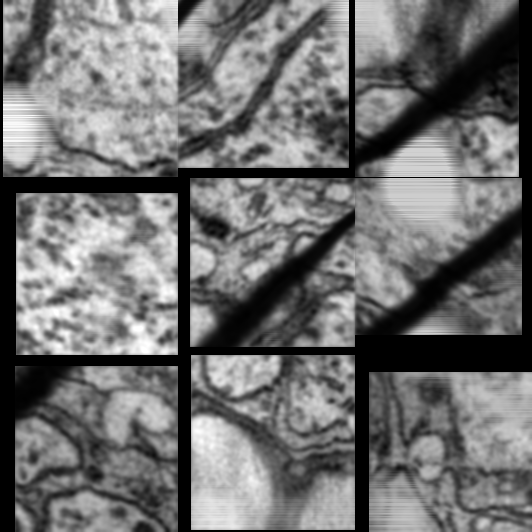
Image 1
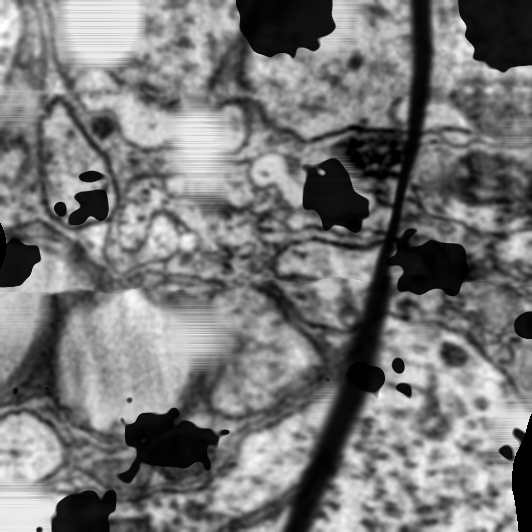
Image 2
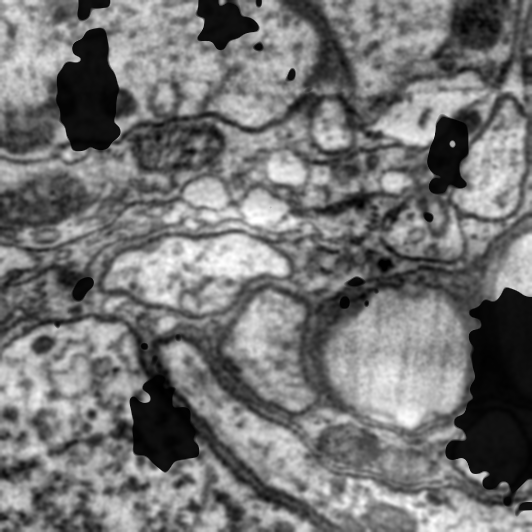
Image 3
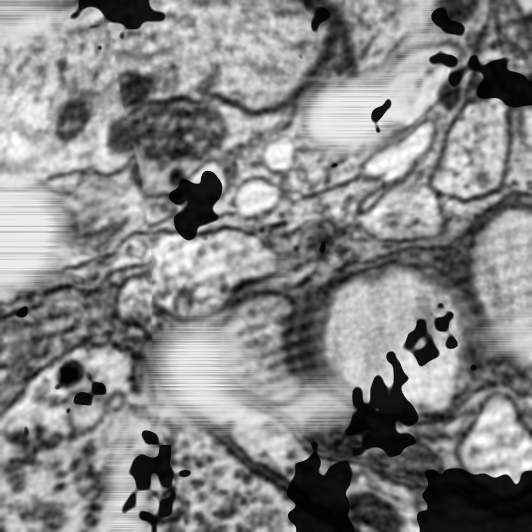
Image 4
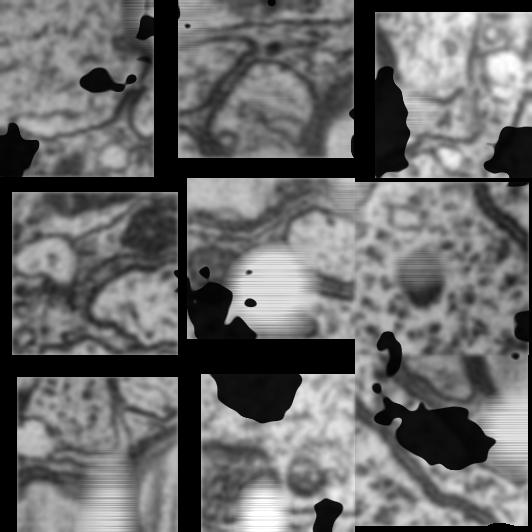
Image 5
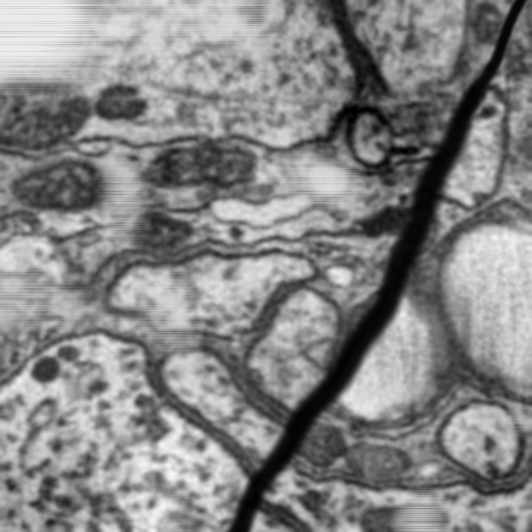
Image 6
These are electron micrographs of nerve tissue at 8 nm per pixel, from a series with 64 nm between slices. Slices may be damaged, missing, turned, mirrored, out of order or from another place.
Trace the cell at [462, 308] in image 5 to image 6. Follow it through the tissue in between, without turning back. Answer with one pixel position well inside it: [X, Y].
[119, 499]

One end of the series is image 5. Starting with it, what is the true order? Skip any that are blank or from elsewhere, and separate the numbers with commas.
5, 1, 6, 2, 3, 4

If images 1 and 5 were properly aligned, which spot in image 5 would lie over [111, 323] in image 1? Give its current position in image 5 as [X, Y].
[417, 327]

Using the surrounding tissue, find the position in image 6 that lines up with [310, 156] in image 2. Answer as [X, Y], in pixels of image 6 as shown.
[275, 165]

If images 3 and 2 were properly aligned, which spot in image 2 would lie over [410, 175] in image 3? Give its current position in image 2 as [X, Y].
[159, 179]

